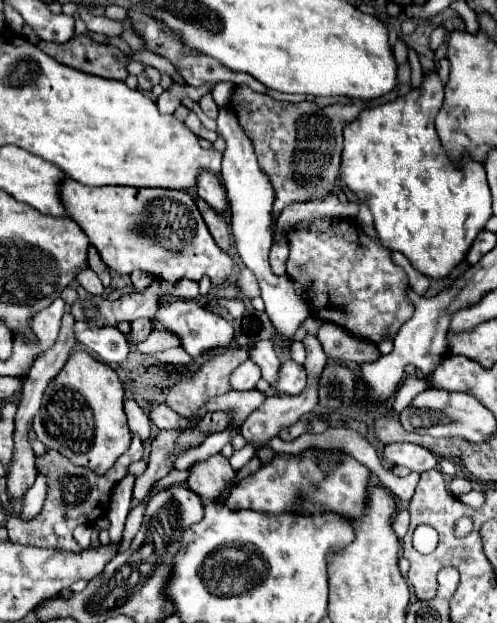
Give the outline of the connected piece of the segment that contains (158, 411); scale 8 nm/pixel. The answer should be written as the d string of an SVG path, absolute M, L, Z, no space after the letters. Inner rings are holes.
M158 403L150 409L148 413L150 421L158 427L158 429L186 429L188 427L188 419L176 415L166 403Z

